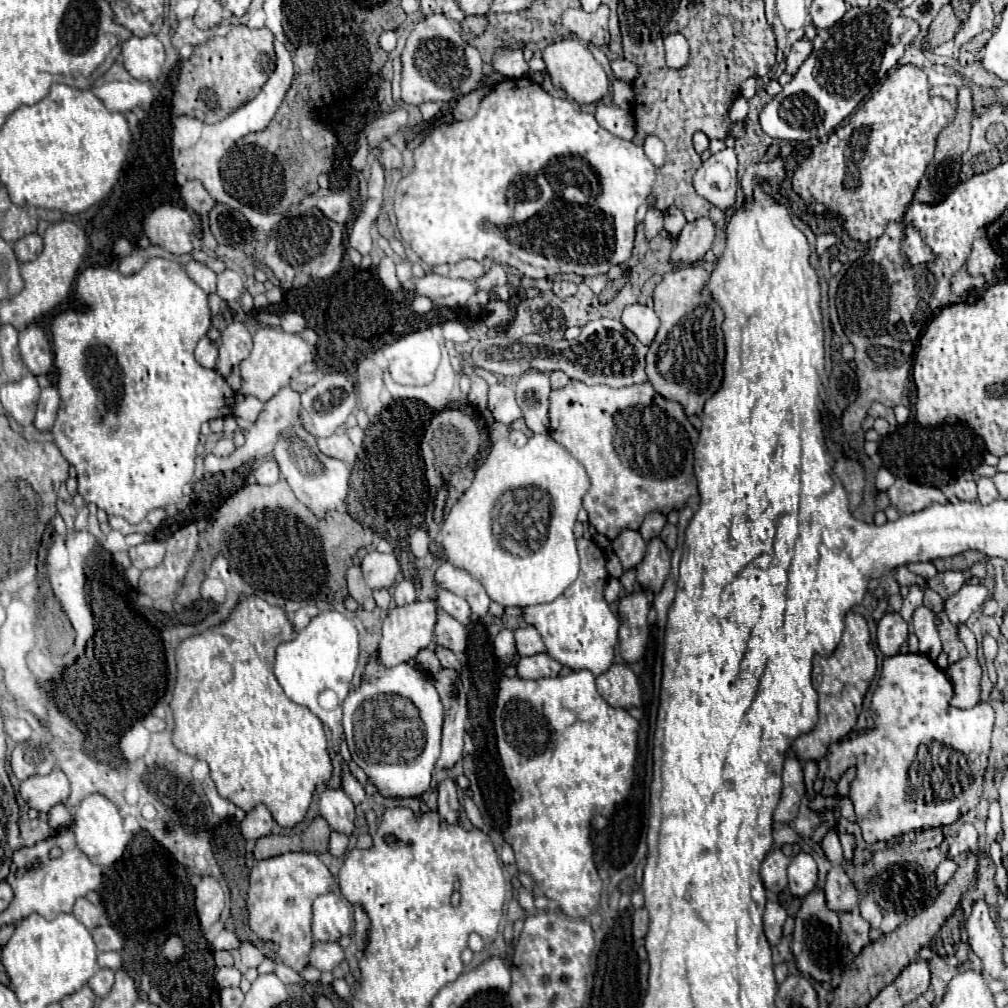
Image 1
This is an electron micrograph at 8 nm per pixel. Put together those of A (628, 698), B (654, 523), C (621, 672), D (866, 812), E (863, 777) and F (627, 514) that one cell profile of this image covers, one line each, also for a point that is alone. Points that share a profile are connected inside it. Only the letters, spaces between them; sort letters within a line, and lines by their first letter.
A C
B
D E
F

